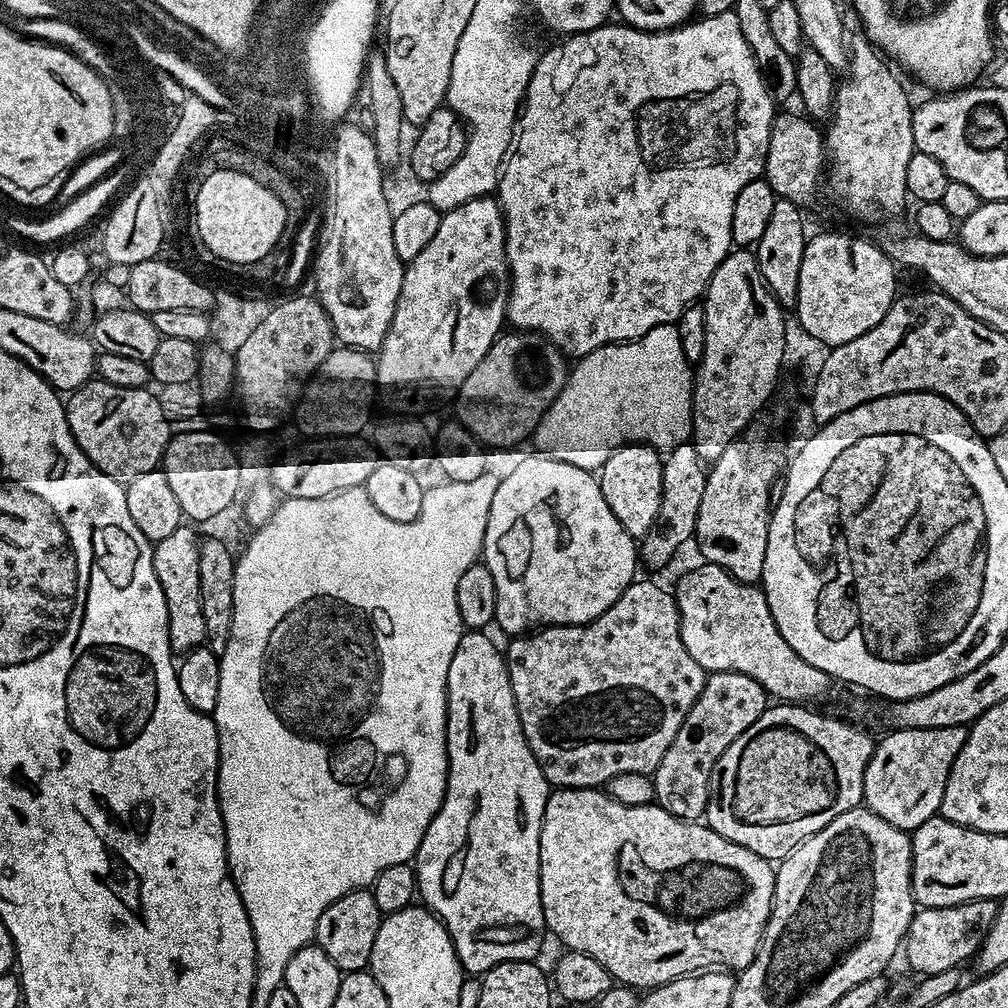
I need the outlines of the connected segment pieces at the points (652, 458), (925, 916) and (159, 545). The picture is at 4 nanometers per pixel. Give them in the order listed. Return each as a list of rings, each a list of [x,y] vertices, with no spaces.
[[[623,444],[621,448],[614,450],[614,454],[610,454],[610,458],[606,458],[606,462],[598,470],[600,489],[602,498],[606,498],[606,506],[614,510],[614,518],[618,518],[618,522],[622,522],[622,526],[634,538],[643,538],[650,530],[654,518],[658,518],[658,506],[662,502],[663,469],[664,461],[657,449],[648,444]]]
[[[971,900],[958,906],[920,908],[910,922],[908,933],[904,935],[902,956],[908,959],[909,966],[920,976],[933,976],[934,974],[942,974],[942,970],[960,968],[963,965],[963,960],[971,961],[980,951],[982,942],[996,917],[997,907],[998,904],[995,900]]]
[[[181,526],[167,538],[155,541],[152,549],[154,574],[162,586],[168,611],[168,633],[170,642],[177,649],[199,648],[206,641],[206,622],[202,618],[202,598],[198,594],[198,558],[201,537],[196,536],[192,526]]]

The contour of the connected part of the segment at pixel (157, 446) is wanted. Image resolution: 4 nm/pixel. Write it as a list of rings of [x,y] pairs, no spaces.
[[[93,378],[67,397],[66,411],[78,446],[107,476],[127,482],[161,467],[170,423],[148,388],[110,386],[110,382]]]

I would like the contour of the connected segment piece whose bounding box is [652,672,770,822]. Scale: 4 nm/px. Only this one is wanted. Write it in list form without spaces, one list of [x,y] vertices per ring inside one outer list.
[[[737,672],[711,673],[653,773],[655,803],[681,820],[699,821],[707,813],[709,782],[718,758],[726,754],[726,746],[749,728],[769,704],[768,693],[754,678]]]

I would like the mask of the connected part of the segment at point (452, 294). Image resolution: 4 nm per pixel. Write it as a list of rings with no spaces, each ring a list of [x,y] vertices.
[[[479,196],[454,210],[443,213],[440,217],[440,225],[434,233],[434,238],[430,238],[430,243],[426,245],[426,250],[418,254],[418,258],[407,261],[404,277],[402,278],[401,294],[398,295],[397,309],[394,310],[393,321],[390,322],[388,333],[382,342],[378,355],[375,357],[376,362],[376,382],[378,385],[379,395],[384,395],[384,400],[392,408],[397,408],[397,413],[408,414],[411,408],[416,408],[419,404],[428,404],[435,398],[436,392],[442,399],[451,401],[459,392],[462,382],[482,362],[482,358],[490,350],[496,337],[501,335],[502,329],[506,324],[508,315],[508,290],[510,287],[510,273],[508,270],[508,259],[504,249],[504,214],[500,211],[500,205],[492,196]]]

